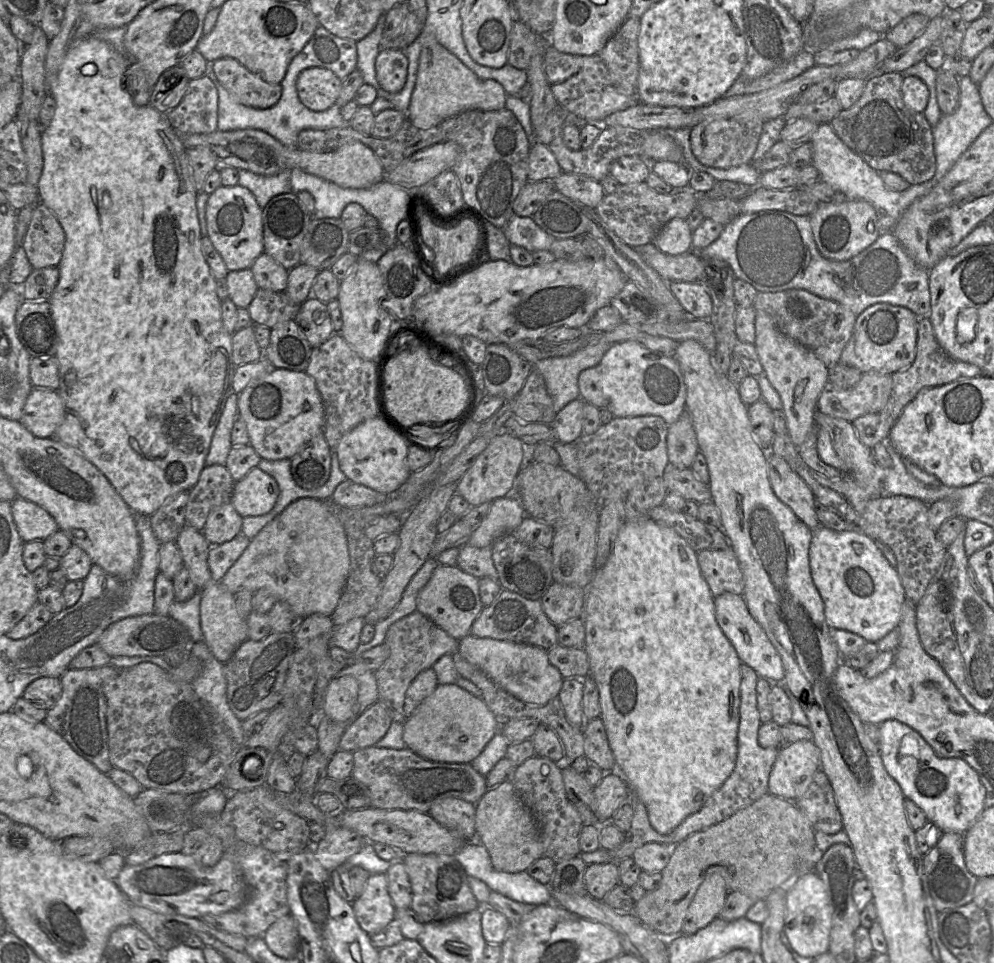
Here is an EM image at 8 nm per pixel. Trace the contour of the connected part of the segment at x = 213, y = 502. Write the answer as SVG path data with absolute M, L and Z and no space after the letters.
M206 465L198 482L189 491L186 525L202 532L210 511L231 500L234 483L225 465Z

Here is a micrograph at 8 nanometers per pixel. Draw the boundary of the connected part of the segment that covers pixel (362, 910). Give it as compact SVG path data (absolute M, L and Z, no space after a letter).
M370 874L365 889L351 903L361 929L373 934L395 920L395 907L388 892L386 874Z

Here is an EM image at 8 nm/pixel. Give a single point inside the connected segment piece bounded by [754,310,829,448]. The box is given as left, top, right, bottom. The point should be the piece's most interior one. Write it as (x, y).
(798, 376)

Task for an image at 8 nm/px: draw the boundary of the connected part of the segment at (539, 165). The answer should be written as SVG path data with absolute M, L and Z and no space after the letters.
M533 141L528 162L528 181L554 180L562 170L552 151L544 144Z

